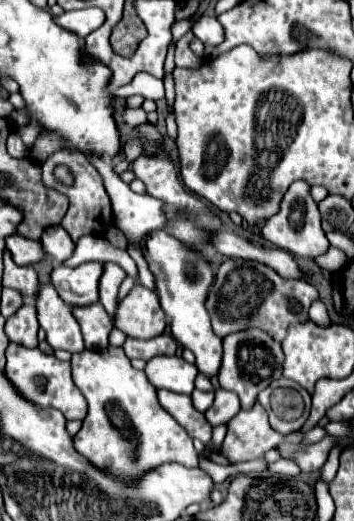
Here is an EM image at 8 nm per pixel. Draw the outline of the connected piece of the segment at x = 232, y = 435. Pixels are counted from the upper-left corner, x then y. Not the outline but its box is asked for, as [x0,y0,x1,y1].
[222,401,284,463]

